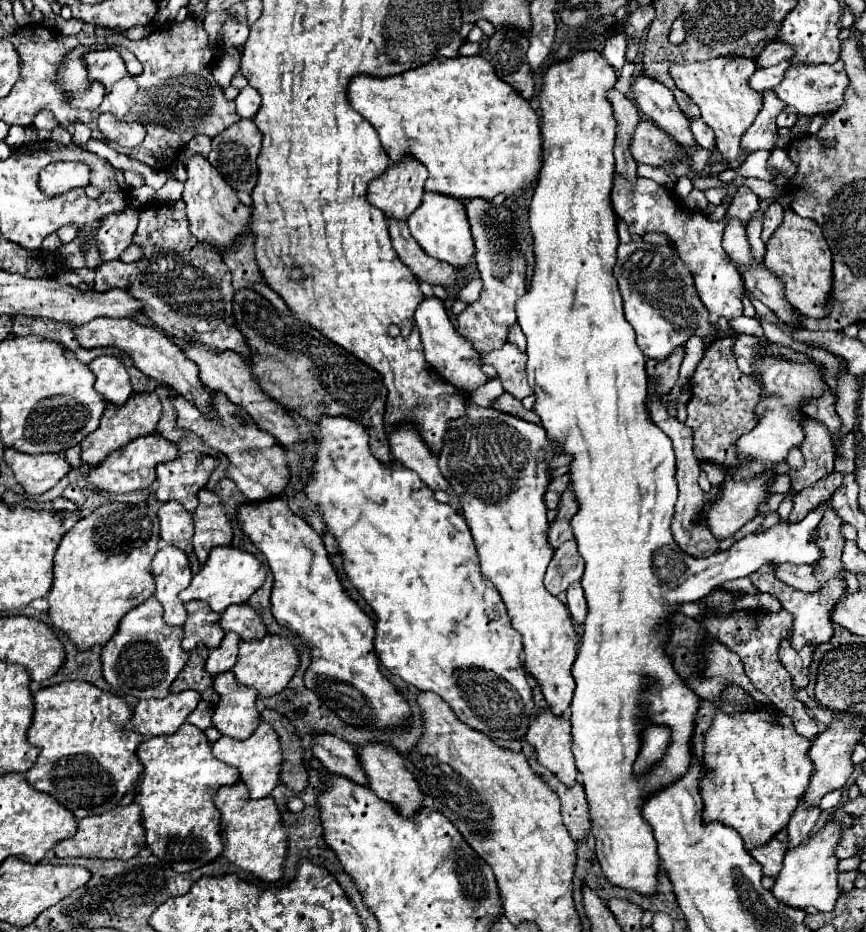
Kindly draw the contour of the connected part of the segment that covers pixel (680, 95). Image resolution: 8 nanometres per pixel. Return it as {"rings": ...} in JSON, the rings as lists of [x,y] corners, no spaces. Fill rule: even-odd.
{"rings":[[[677,90],[677,92],[673,92],[673,96],[675,96],[679,108],[683,110],[683,114],[685,114],[687,118],[697,118],[697,116],[699,116],[699,108],[689,100],[689,96],[685,96],[685,92]]]}

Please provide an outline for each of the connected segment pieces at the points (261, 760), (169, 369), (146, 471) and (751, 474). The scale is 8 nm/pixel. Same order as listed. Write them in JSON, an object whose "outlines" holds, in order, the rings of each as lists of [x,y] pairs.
{"outlines":[[[[261,722],[247,740],[233,740],[229,736],[221,736],[217,742],[211,744],[211,750],[217,760],[239,768],[239,774],[241,774],[239,780],[249,788],[249,796],[253,800],[269,796],[271,790],[279,784],[279,772],[281,772],[281,762],[283,762],[281,746],[279,746],[279,736],[267,722]]],[[[97,318],[97,320],[91,320],[89,324],[81,324],[81,326],[69,324],[69,328],[73,330],[81,348],[119,348],[133,360],[135,368],[141,370],[145,376],[171,386],[175,392],[179,392],[181,396],[185,396],[193,404],[197,404],[197,408],[201,408],[201,412],[211,410],[209,408],[211,396],[197,376],[197,366],[189,358],[185,358],[181,348],[161,330],[157,330],[153,326],[143,326],[143,324],[135,322],[133,318],[117,318],[117,320]]],[[[159,434],[141,436],[141,438],[135,438],[133,442],[129,442],[127,446],[115,450],[113,454],[109,454],[103,460],[103,464],[95,466],[89,472],[87,482],[95,490],[109,492],[109,494],[129,494],[129,492],[137,492],[137,490],[147,490],[155,482],[155,466],[177,458],[177,454],[179,454],[179,450],[175,448],[175,444],[165,440],[163,436],[159,436]]],[[[739,316],[729,322],[733,332],[743,332],[749,336],[755,336],[759,342],[759,352],[753,356],[753,374],[751,380],[757,380],[763,384],[763,394],[759,398],[759,404],[755,406],[755,416],[757,424],[749,434],[743,434],[737,440],[737,462],[725,476],[725,492],[717,496],[717,500],[711,500],[703,512],[697,518],[697,524],[705,524],[715,540],[725,540],[733,538],[739,528],[743,528],[747,522],[751,522],[755,516],[759,516],[759,506],[767,504],[767,500],[773,496],[771,486],[777,478],[777,466],[787,462],[789,450],[799,448],[805,440],[803,432],[803,420],[807,418],[803,412],[803,406],[819,400],[823,392],[827,390],[825,382],[825,368],[819,362],[793,362],[783,356],[771,356],[771,354],[761,354],[767,352],[767,338],[765,332],[759,324],[757,318],[747,318]]]]}

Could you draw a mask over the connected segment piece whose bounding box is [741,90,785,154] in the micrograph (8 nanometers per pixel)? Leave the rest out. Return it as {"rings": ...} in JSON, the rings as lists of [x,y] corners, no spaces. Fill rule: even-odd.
{"rings":[[[769,90],[763,94],[763,108],[757,114],[755,122],[747,128],[745,136],[741,138],[741,150],[745,154],[757,152],[757,150],[773,150],[777,148],[777,114],[785,108],[781,100]]]}

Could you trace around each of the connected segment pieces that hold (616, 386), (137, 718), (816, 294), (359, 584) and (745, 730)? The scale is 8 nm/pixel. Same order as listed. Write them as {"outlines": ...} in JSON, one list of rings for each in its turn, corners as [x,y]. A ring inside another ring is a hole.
{"outlines":[[[[593,48],[551,64],[543,74],[539,92],[543,168],[529,206],[529,224],[535,244],[535,276],[529,292],[517,302],[517,324],[527,336],[527,378],[535,394],[533,410],[541,418],[549,442],[563,454],[573,456],[567,476],[579,510],[571,520],[571,530],[579,554],[585,560],[581,586],[589,612],[583,622],[581,646],[573,664],[577,688],[571,700],[571,724],[573,756],[579,772],[583,772],[583,788],[597,840],[595,854],[611,884],[633,888],[641,894],[653,894],[659,856],[653,830],[641,816],[641,804],[651,792],[675,782],[677,776],[687,772],[691,754],[689,740],[695,730],[695,714],[699,708],[699,696],[687,688],[663,650],[667,638],[663,626],[665,614],[669,614],[675,604],[697,602],[713,588],[757,572],[763,564],[813,564],[817,560],[817,546],[811,542],[811,534],[831,500],[809,510],[801,522],[777,522],[765,532],[753,532],[735,542],[729,550],[709,558],[693,558],[673,540],[669,524],[677,500],[675,454],[669,436],[657,430],[647,412],[649,380],[645,356],[635,344],[633,326],[625,320],[621,294],[613,276],[619,238],[611,206],[615,118],[607,96],[615,82],[615,68]],[[643,676],[655,676],[653,686],[645,686]],[[647,708],[653,708],[653,714],[641,714]],[[637,716],[641,716],[641,720],[665,724],[673,732],[673,744],[667,756],[645,778],[631,778],[633,762],[639,754]]],[[[193,690],[169,694],[161,700],[139,700],[127,728],[147,738],[173,734],[185,722],[187,714],[195,710],[199,700],[201,696]]],[[[785,210],[783,222],[773,232],[765,250],[765,266],[783,282],[785,298],[805,316],[825,316],[825,300],[831,290],[831,250],[823,238],[821,226],[815,220],[801,218]]],[[[321,416],[317,422],[317,438],[315,438],[315,448],[317,448],[317,456],[315,456],[315,464],[305,480],[305,486],[301,488],[303,496],[307,500],[311,500],[317,506],[317,512],[321,514],[327,532],[337,540],[339,552],[343,556],[343,570],[347,580],[357,588],[357,592],[363,596],[363,600],[373,608],[377,620],[375,620],[375,652],[377,658],[381,660],[381,664],[395,676],[401,676],[407,684],[415,686],[417,690],[431,690],[437,696],[441,696],[451,710],[455,712],[455,716],[465,722],[467,726],[483,732],[489,738],[523,738],[527,734],[529,728],[529,716],[533,710],[533,696],[531,696],[531,684],[527,678],[527,672],[519,660],[519,654],[523,650],[521,644],[521,634],[515,632],[511,628],[509,616],[507,616],[507,608],[501,600],[501,594],[497,594],[497,586],[483,578],[481,570],[479,570],[479,560],[477,560],[477,552],[475,552],[475,544],[469,532],[469,526],[465,524],[465,518],[451,506],[451,504],[443,504],[437,502],[433,492],[429,492],[427,486],[423,486],[423,482],[419,480],[419,476],[405,468],[401,462],[391,460],[389,464],[379,462],[373,454],[371,454],[371,446],[367,442],[369,432],[357,424],[355,420],[343,418],[343,416]]],[[[727,684],[721,692],[721,700],[715,706],[715,718],[705,734],[705,766],[711,770],[711,780],[701,782],[701,794],[705,802],[705,820],[719,820],[725,826],[735,828],[745,848],[757,848],[775,832],[787,826],[795,812],[799,798],[809,786],[813,764],[807,756],[811,740],[799,736],[789,716],[777,708],[755,708],[753,696],[741,686]],[[741,704],[745,710],[727,714],[723,706]]]]}

